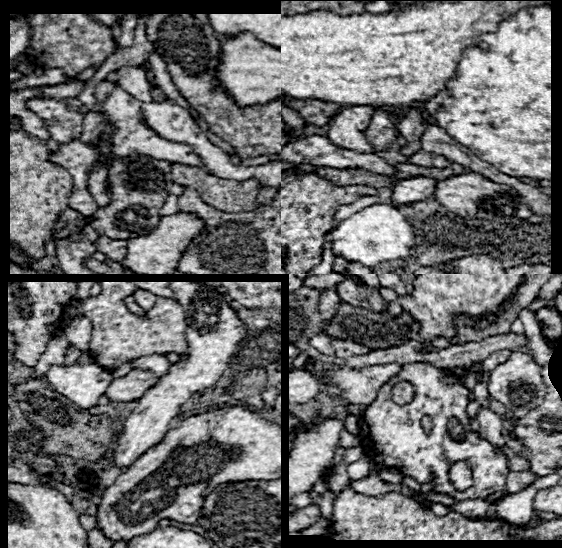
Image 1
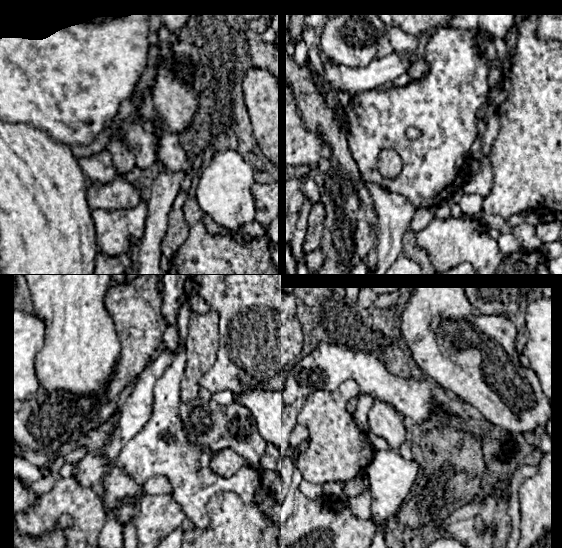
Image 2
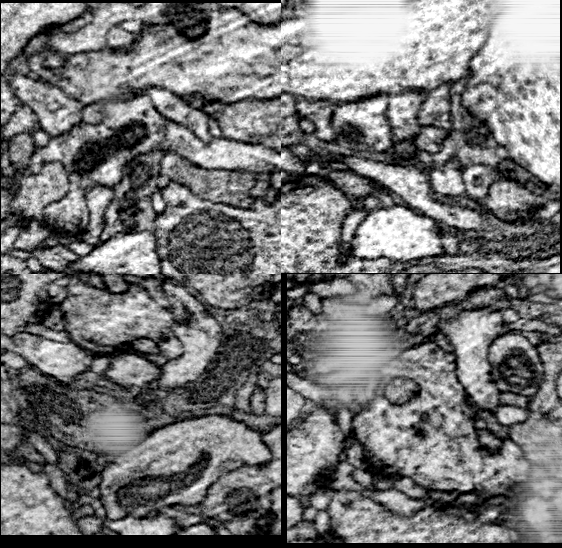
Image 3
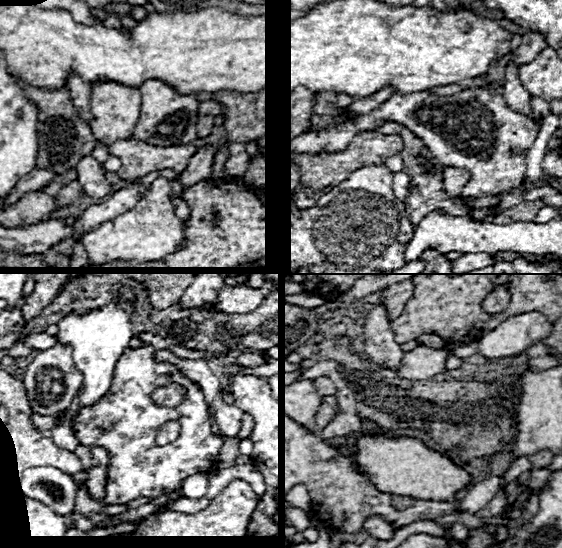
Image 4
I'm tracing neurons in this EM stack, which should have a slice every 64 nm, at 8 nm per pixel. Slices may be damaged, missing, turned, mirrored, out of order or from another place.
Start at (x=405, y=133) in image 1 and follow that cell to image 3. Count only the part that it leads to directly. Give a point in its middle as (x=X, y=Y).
(x=435, y=113)

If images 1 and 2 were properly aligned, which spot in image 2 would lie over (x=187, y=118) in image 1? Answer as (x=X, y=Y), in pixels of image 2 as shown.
(x=132, y=397)

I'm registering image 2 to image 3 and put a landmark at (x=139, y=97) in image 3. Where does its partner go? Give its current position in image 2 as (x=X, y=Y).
(x=135, y=442)

